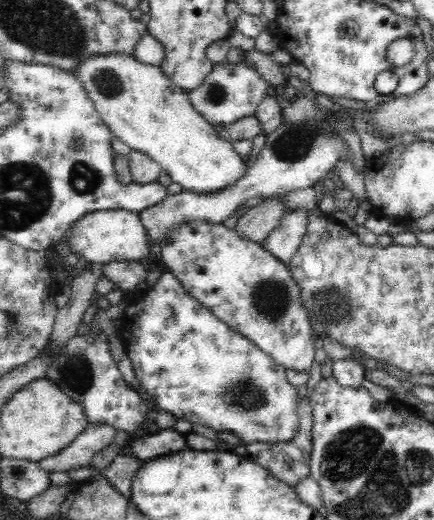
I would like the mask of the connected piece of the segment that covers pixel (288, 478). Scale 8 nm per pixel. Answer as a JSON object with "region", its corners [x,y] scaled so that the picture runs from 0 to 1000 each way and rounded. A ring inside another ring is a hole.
{"region":[[[710,767],[689,769],[684,779],[684,800],[691,827],[682,842],[661,852],[576,852],[565,856],[567,881],[622,906],[636,921],[654,927],[680,942],[694,923],[717,915],[717,873],[721,867],[719,827],[724,819],[719,783]]]}

